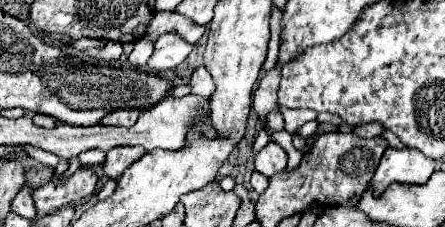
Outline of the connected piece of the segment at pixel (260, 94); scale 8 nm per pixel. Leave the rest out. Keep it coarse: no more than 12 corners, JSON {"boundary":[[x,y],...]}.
{"boundary":[[280,70],[266,72],[254,94],[254,112],[262,120],[280,112],[276,98]]}

